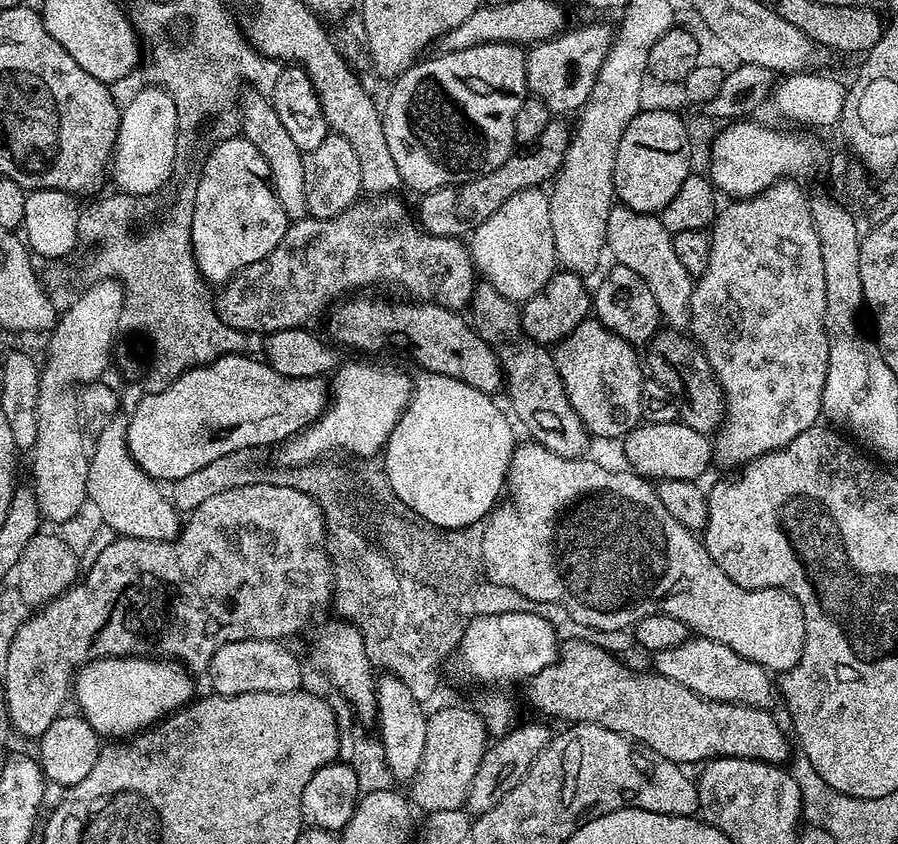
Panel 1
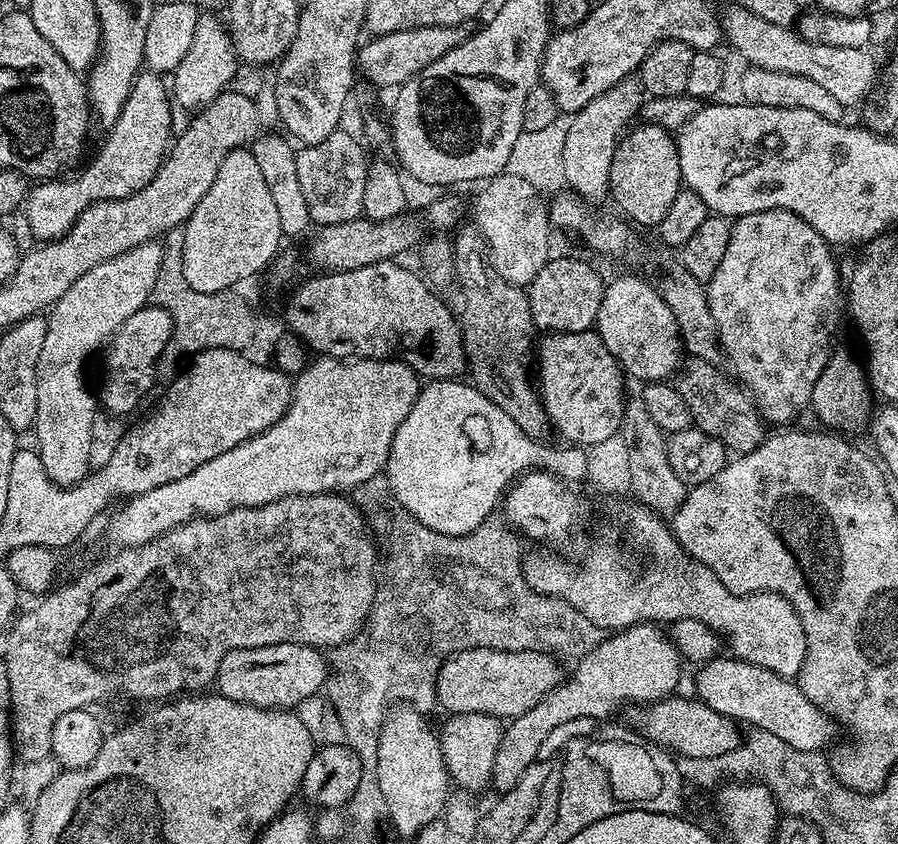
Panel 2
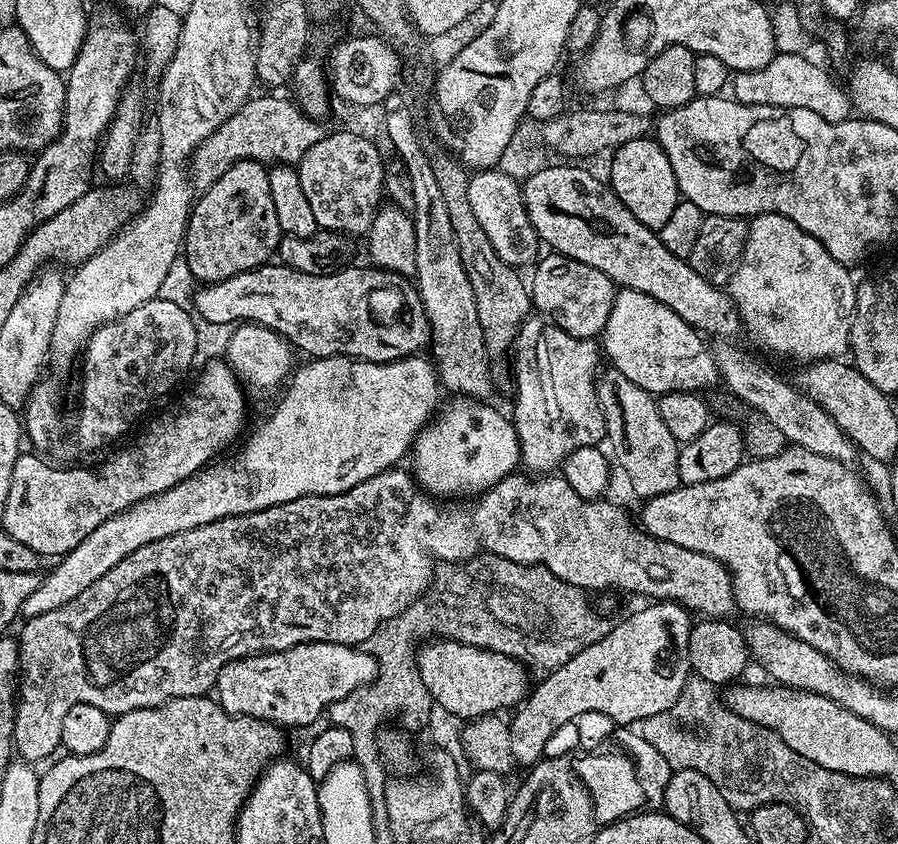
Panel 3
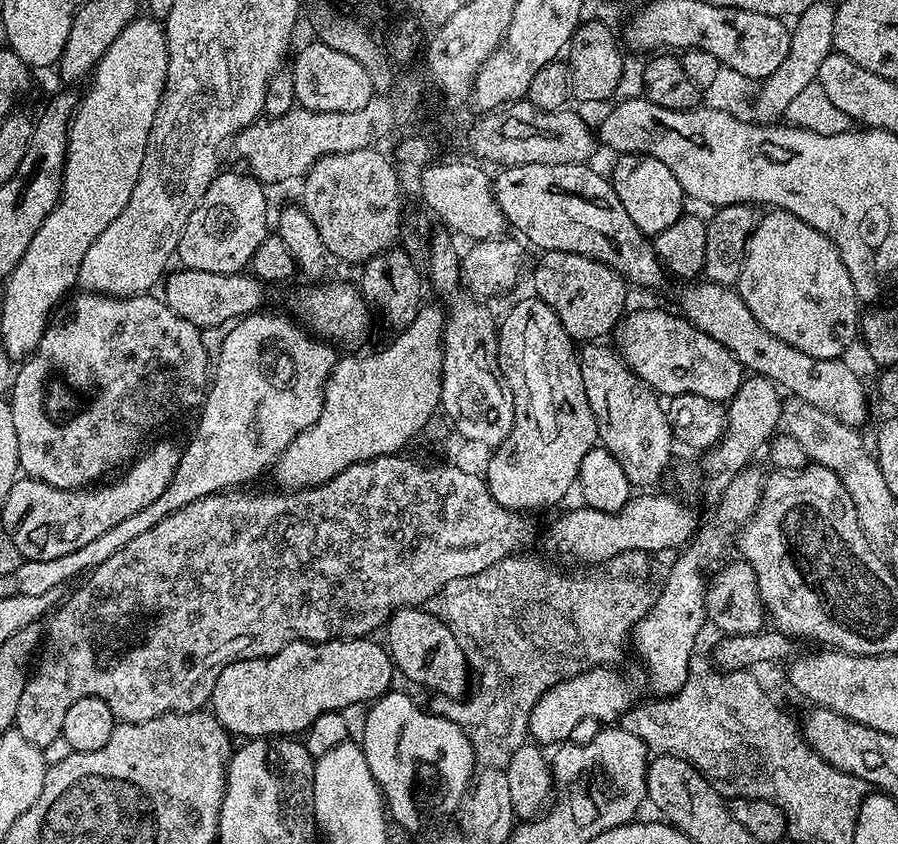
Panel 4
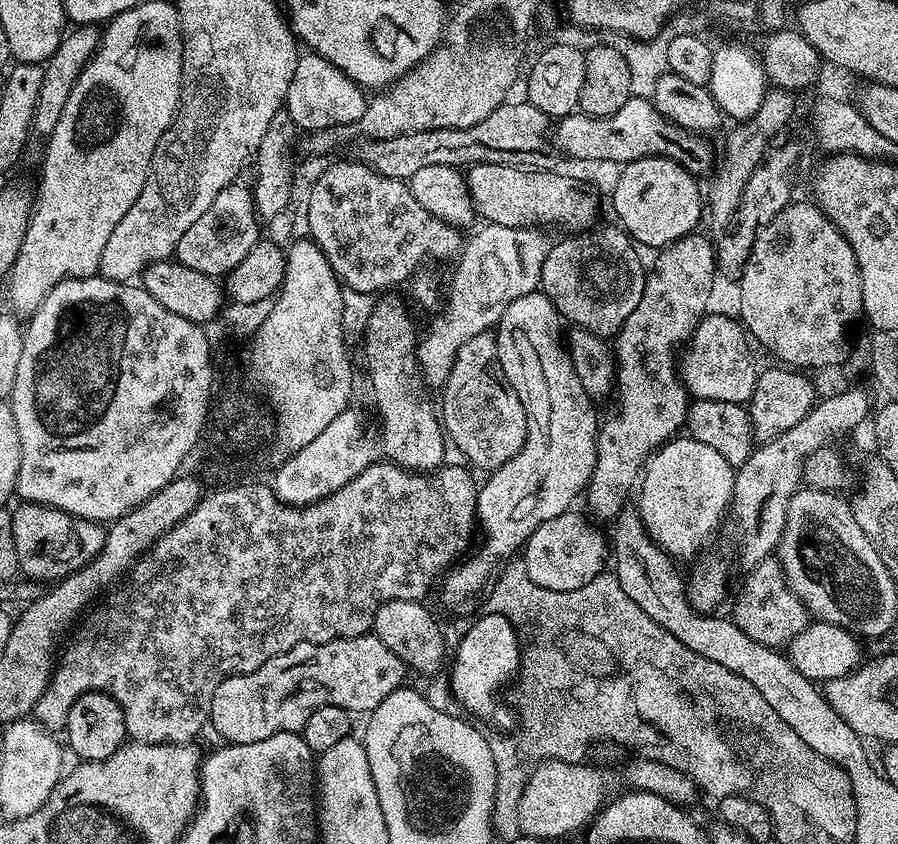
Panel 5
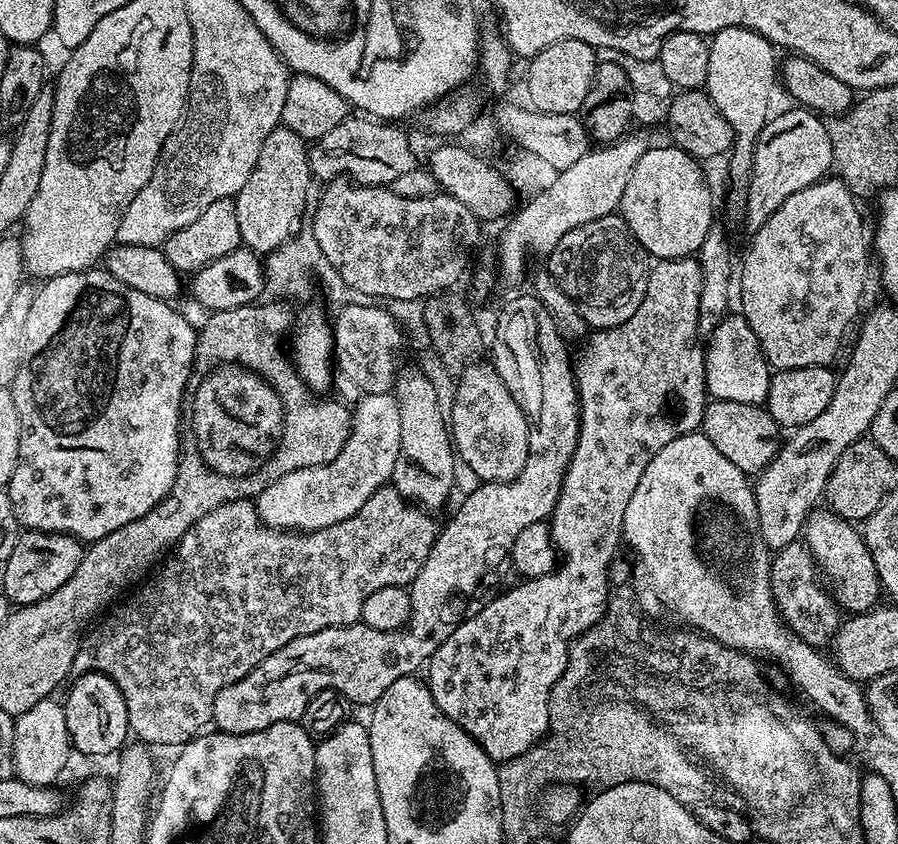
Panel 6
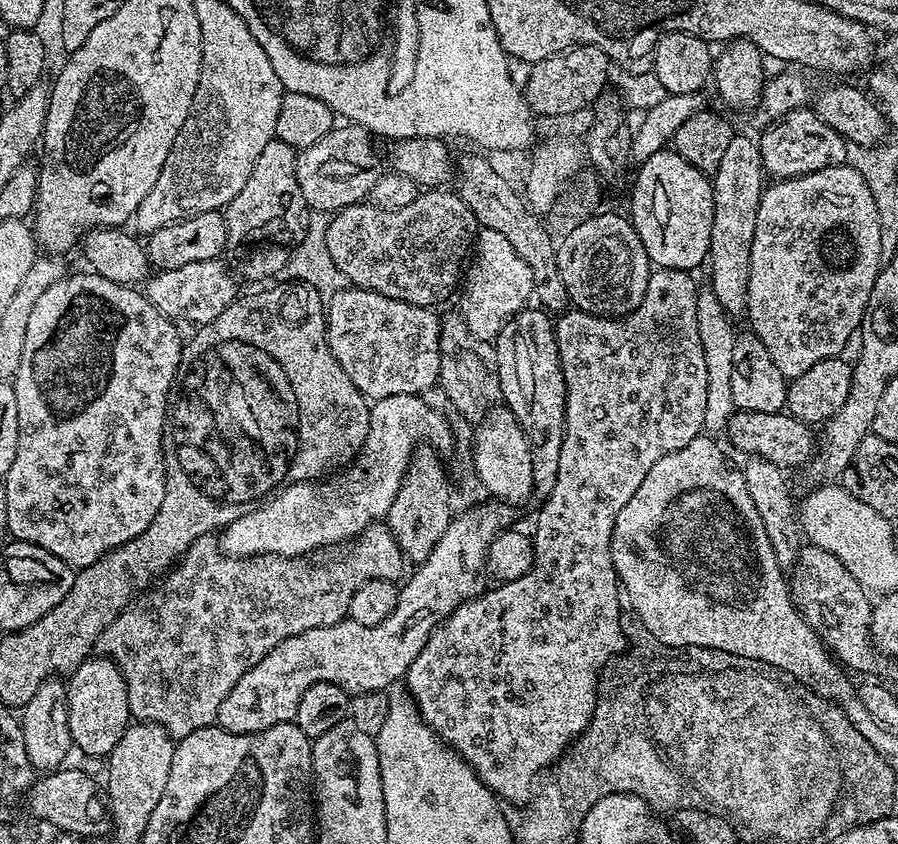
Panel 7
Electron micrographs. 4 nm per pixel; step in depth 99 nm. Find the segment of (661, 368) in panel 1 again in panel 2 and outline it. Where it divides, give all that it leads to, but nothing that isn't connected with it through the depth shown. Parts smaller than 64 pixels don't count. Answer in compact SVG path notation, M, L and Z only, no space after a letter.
M689 359L677 371L674 383L678 394L682 394L682 399L690 409L695 427L710 434L710 438L718 438L718 442L722 442L729 453L749 452L766 439L766 424L751 395L722 369L710 362Z

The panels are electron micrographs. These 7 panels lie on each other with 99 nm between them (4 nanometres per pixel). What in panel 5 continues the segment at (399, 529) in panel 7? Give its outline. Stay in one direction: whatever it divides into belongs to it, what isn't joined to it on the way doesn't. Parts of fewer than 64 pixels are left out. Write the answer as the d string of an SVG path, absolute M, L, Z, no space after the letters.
M392 294L377 299L365 328L362 351L368 363L368 376L372 379L372 396L384 423L384 452L391 463L410 472L425 474L436 471L445 463L446 433L438 419L438 412L428 401L424 377L416 360L418 328L412 325L408 308Z

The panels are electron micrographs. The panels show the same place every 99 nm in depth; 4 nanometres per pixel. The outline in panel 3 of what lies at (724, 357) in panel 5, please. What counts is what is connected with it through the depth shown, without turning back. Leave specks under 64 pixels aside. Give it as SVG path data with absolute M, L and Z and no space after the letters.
M620 288L617 291L602 333L602 352L607 363L626 374L634 386L642 386L642 390L653 394L699 393L704 390L700 388L721 383L709 341L678 318L670 306L662 306L658 298L650 298L650 294L638 290Z

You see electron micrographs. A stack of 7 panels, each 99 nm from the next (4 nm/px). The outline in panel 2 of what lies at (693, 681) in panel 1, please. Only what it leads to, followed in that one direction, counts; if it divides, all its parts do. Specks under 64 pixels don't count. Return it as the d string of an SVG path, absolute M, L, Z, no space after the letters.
M721 654L715 660L699 665L697 672L700 672L696 676L696 688L700 691L697 692L698 699L710 706L710 710L718 710L718 714L726 718L744 726L753 724L750 725L753 729L774 734L800 751L823 753L837 739L836 721L818 710L818 706L814 706L814 702L810 702L810 698L802 694L795 679L779 676L774 674L774 670L738 660L731 654Z

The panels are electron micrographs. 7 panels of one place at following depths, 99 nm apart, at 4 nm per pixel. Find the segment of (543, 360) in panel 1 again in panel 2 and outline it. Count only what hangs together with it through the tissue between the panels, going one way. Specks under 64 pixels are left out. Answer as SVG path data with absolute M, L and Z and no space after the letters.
M468 222L457 227L454 235L456 235L456 240L451 241L452 260L456 263L454 280L457 285L460 283L460 296L464 299L464 309L458 312L458 319L464 333L464 352L468 355L467 371L470 376L472 372L471 383L483 396L490 398L490 402L494 402L499 408L506 410L506 414L510 414L510 418L514 418L514 422L518 422L520 429L530 439L543 441L547 437L544 435L550 432L550 425L544 404L540 400L537 385L534 383L533 373L532 376L528 373L528 355L531 352L533 355L534 352L534 340L532 344L534 325L527 291L519 284L506 282L506 278L502 278L502 274L498 274L498 270L494 270L491 260L486 255L488 244L475 223Z

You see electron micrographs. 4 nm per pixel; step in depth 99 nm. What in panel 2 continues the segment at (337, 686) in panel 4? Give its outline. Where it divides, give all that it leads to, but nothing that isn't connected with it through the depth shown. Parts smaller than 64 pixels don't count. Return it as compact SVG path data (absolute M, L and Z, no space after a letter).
M275 644L257 648L230 650L218 666L214 681L219 695L239 704L249 704L259 708L295 709L295 704L308 700L316 691L325 687L330 676L330 665L325 653L308 644Z

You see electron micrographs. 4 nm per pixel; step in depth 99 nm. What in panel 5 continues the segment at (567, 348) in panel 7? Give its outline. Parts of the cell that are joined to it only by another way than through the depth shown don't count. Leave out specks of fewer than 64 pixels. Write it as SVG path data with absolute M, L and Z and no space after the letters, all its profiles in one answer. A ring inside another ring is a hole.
M699 231L691 232L689 236L678 238L678 242L667 244L655 253L656 261L650 264L644 277L642 302L638 302L634 314L626 318L626 322L614 337L614 397L616 396L616 408L620 412L612 412L605 420L603 417L599 421L596 429L596 467L593 468L586 487L588 508L600 520L615 521L626 504L624 491L631 484L633 487L637 483L638 473L643 469L648 457L660 445L673 439L685 427L688 419L690 397L683 380L680 379L678 349L694 334L698 322L706 314L707 308L704 307L712 296L712 283L718 280L716 244L700 235ZM489 611L489 616L480 616L464 632L460 645L456 648L456 657L452 660L450 671L451 695L455 703L465 708L465 713L481 716L484 720L493 720L500 730L508 730L514 724L514 712L511 707L496 704L496 695L508 679L515 677L520 670L522 659L522 640L516 637L517 625L499 612Z

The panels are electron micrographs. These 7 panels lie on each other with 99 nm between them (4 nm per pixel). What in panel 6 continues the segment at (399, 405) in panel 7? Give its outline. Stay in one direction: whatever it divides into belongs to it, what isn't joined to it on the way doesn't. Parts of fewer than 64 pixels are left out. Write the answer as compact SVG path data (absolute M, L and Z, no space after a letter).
M392 392L364 394L356 408L351 409L352 429L346 438L346 446L329 464L299 468L266 486L255 497L256 513L268 528L316 532L326 526L334 526L362 510L379 488L392 479L394 462L400 449L400 419L398 402Z

